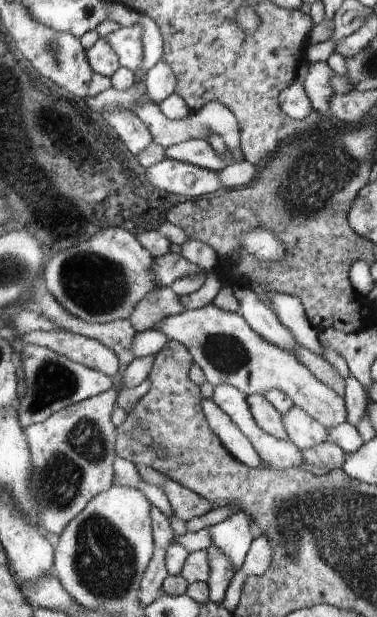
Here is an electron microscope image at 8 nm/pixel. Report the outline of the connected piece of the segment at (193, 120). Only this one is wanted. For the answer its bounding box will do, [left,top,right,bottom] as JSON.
[130,100,244,163]

